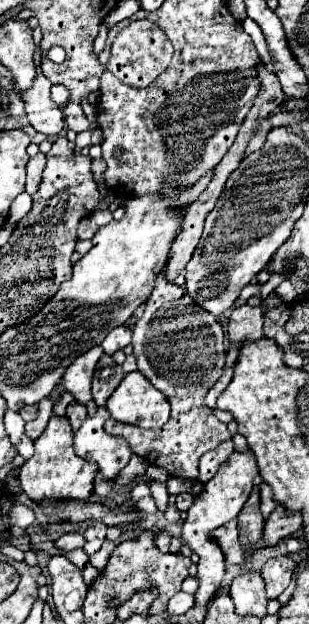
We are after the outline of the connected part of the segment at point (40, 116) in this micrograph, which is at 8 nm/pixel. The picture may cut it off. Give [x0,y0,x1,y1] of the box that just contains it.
[26,74,64,136]

